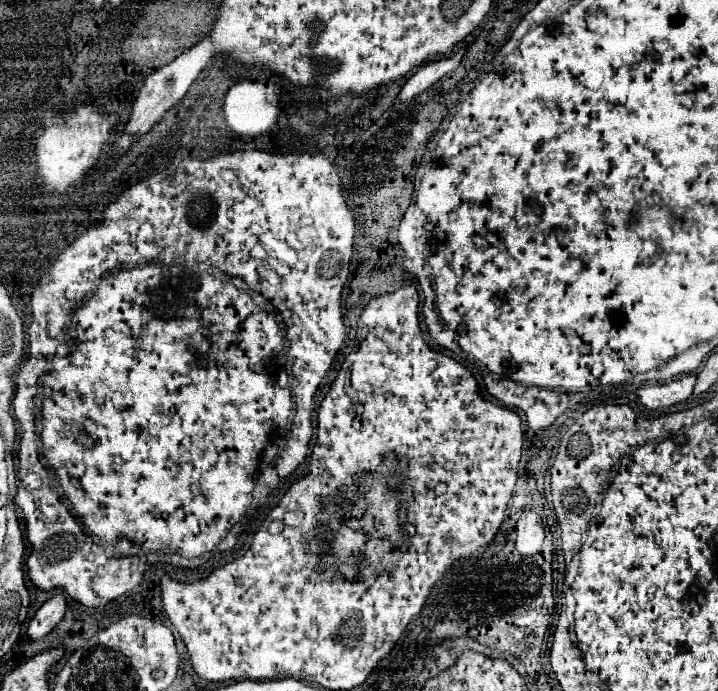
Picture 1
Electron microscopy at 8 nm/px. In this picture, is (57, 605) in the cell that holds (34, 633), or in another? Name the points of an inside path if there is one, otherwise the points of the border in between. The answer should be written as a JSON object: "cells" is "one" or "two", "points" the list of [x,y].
{"cells":"one","points":[[37,631],[54,617]]}

